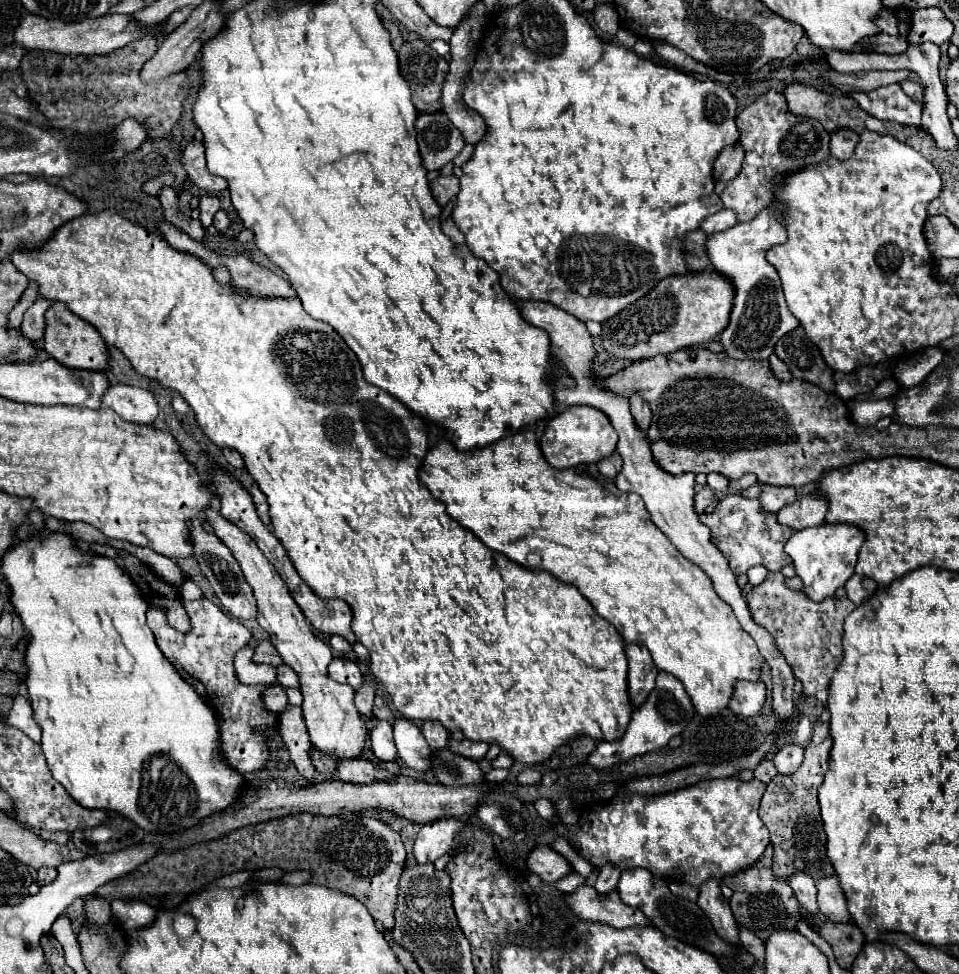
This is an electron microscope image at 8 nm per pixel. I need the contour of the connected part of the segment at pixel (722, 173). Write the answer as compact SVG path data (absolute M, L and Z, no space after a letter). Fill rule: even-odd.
M739 144L725 148L725 150L717 156L717 160L715 160L715 164L713 164L713 178L715 178L715 180L721 180L721 182L733 180L733 176L737 176L739 168L741 168L743 156L745 156L745 150L743 150Z

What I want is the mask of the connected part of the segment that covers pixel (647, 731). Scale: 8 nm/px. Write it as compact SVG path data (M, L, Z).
M659 672L657 676L657 684L655 688L649 692L647 700L633 712L633 718L623 734L623 738L619 738L617 742L599 742L595 752L589 756L589 764L603 770L603 768L611 768L623 760L629 760L637 754L647 754L653 750L659 750L663 746L667 746L667 742L681 734L687 726L687 716L693 714L693 706L689 700L689 694L685 692L683 684L667 672Z

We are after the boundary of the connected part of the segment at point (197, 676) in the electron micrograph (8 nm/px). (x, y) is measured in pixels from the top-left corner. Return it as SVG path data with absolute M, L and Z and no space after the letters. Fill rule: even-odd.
M207 598L193 600L193 602L183 600L183 604L185 604L187 614L191 616L189 634L181 634L169 628L165 620L165 612L161 612L161 608L147 610L147 626L151 628L159 650L175 666L179 676L185 682L189 682L211 708L215 708L215 714L219 718L219 732L221 732L221 750L229 766L241 774L263 770L269 760L269 754L267 754L269 736L257 734L253 732L253 728L277 724L277 716L269 714L263 706L263 690L269 686L267 684L259 684L259 686L239 684L235 678L235 668L233 668L233 654L249 644L251 630L235 622L233 618L229 618L219 606L215 606Z

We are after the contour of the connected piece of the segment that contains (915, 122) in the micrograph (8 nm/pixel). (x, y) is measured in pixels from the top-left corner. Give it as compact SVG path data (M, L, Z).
M887 84L871 92L851 94L859 106L881 120L893 120L907 126L920 126L923 103L909 98L901 92L899 84Z

